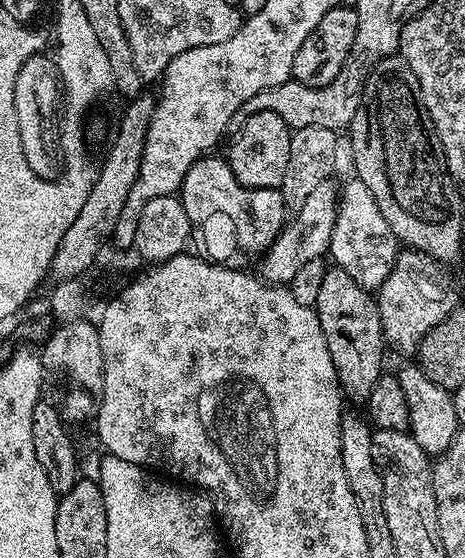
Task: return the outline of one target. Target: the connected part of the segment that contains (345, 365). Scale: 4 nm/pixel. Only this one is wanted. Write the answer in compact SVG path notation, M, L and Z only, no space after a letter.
M329 266L326 278L322 278L315 310L318 322L322 322L322 334L326 334L326 346L334 362L341 393L347 399L349 396L352 400L367 401L370 390L374 390L374 382L386 372L384 331L373 293L358 286L346 270Z

